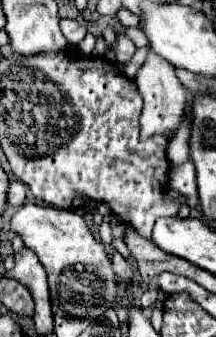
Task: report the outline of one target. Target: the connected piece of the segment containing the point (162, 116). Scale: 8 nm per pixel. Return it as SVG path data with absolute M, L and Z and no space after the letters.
M150 52L144 66L136 74L136 84L138 84L138 92L144 100L144 110L142 110L142 116L140 116L142 136L150 138L154 134L162 134L170 142L176 136L176 132L182 124L184 106L186 106L186 90L180 84L180 80L176 78L174 66L170 62L166 62L164 58L156 56L154 52Z

